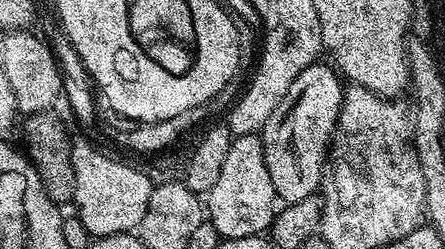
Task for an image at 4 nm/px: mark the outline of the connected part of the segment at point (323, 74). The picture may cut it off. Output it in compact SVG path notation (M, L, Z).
M321 63L307 66L307 70L291 82L291 90L283 94L283 102L275 106L275 114L267 118L265 127L259 133L267 174L271 174L278 201L286 205L302 202L320 189L333 134L337 130L343 80L328 63Z

